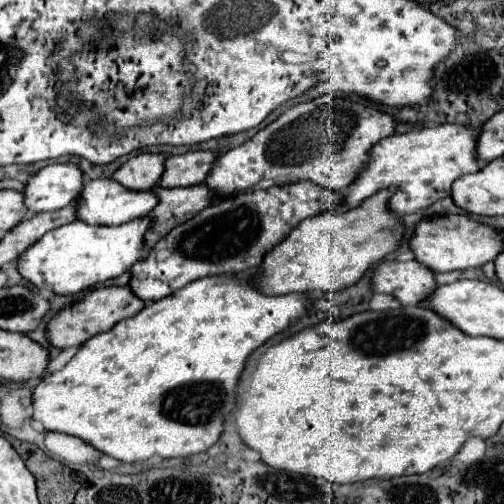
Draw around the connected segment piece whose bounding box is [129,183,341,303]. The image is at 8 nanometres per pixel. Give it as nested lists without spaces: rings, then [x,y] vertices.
[[[293,183],[293,187],[277,187],[277,191],[255,191],[253,195],[233,195],[233,199],[221,199],[205,207],[205,211],[199,211],[193,219],[187,223],[177,225],[173,231],[169,231],[147,257],[141,257],[131,269],[141,269],[141,273],[133,275],[129,281],[129,287],[135,297],[141,301],[157,301],[173,291],[185,287],[191,281],[197,281],[201,277],[211,275],[245,275],[253,273],[261,261],[263,255],[281,243],[293,227],[297,227],[305,217],[317,215],[331,209],[341,207],[341,195],[335,191],[329,191],[325,187],[313,187],[313,183]]]

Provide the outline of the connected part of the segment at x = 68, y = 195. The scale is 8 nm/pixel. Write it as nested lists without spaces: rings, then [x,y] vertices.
[[[53,163],[33,173],[23,189],[25,207],[31,213],[55,211],[79,199],[83,189],[83,175],[75,165]]]

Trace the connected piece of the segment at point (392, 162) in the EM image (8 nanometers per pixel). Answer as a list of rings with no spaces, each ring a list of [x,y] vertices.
[[[445,123],[381,139],[371,147],[369,161],[363,165],[363,171],[359,171],[359,175],[343,193],[343,207],[353,209],[367,197],[389,187],[397,189],[389,199],[391,213],[405,215],[429,207],[431,203],[451,195],[451,183],[455,179],[481,169],[483,163],[479,163],[475,157],[477,135],[479,129]]]

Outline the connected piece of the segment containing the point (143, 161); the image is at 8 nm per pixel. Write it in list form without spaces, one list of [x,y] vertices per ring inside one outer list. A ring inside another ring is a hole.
[[[137,155],[123,163],[115,173],[113,179],[131,191],[149,191],[155,187],[163,173],[163,155]]]

